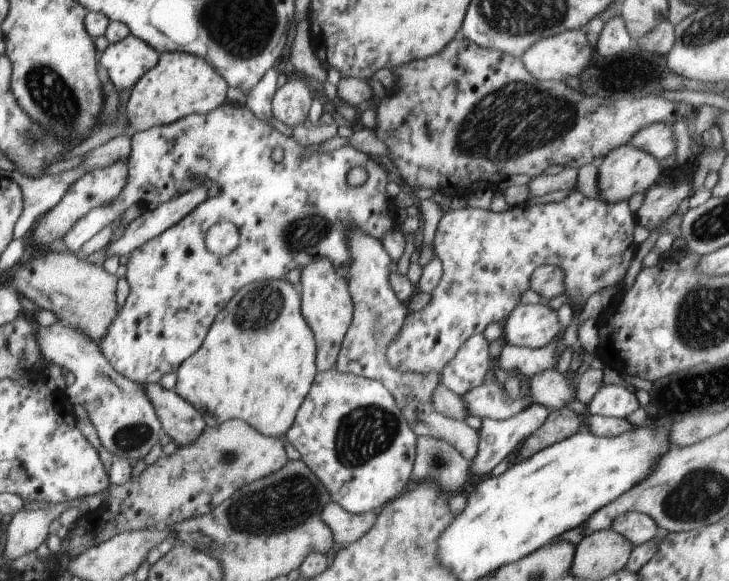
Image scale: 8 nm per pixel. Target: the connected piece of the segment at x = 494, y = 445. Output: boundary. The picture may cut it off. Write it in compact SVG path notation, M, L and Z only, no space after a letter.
M533 402L530 406L526 406L522 412L516 414L516 416L506 420L483 418L481 428L479 429L478 454L471 462L472 472L478 474L478 476L490 474L491 470L494 470L504 458L510 456L518 448L518 444L522 440L526 440L532 432L536 432L549 416L550 410L546 406Z

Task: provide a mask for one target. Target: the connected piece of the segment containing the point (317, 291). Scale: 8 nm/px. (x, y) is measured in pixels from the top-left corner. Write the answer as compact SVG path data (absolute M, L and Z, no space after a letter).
M320 256L301 269L300 281L301 313L317 342L316 368L320 372L326 372L335 368L342 341L353 319L354 303L348 290L347 278L338 274L328 258Z

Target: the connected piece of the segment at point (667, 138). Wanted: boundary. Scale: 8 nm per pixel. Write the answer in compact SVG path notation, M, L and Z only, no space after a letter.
M665 122L650 124L650 126L638 130L627 144L638 150L645 150L646 154L654 156L659 161L676 153L674 130L670 123Z

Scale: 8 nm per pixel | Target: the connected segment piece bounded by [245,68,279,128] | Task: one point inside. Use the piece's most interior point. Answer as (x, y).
(259, 100)

